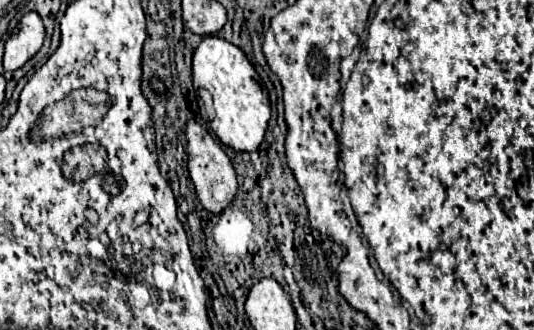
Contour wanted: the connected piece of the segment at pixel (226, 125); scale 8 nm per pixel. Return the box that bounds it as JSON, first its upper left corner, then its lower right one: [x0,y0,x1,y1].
[193,36,271,150]

